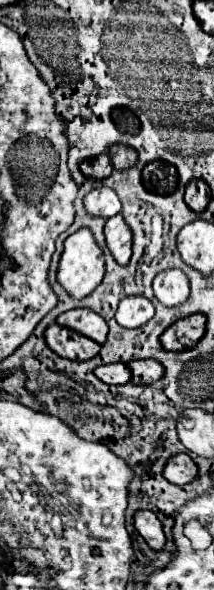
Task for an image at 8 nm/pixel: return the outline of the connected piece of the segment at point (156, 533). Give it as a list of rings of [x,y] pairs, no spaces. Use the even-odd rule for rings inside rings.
[[[138,510],[134,514],[134,528],[148,542],[150,548],[154,548],[154,550],[164,548],[166,538],[164,538],[164,532],[162,532],[162,522],[156,518],[154,512]]]

